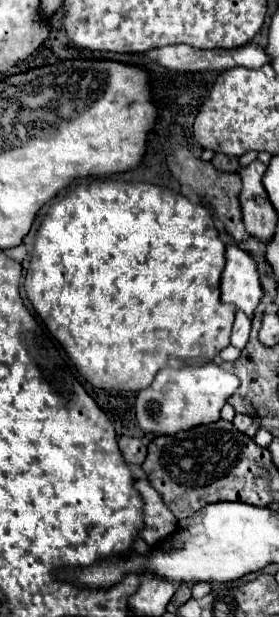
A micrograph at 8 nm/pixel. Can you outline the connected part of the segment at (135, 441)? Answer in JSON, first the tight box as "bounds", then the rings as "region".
{"bounds":[120,435,146,465],"region":[[[124,435],[124,437],[120,437],[120,449],[122,449],[122,453],[124,453],[124,459],[126,459],[126,463],[136,463],[136,465],[140,465],[144,459],[146,459],[146,445],[138,439],[138,437],[128,437],[128,435]]]}

